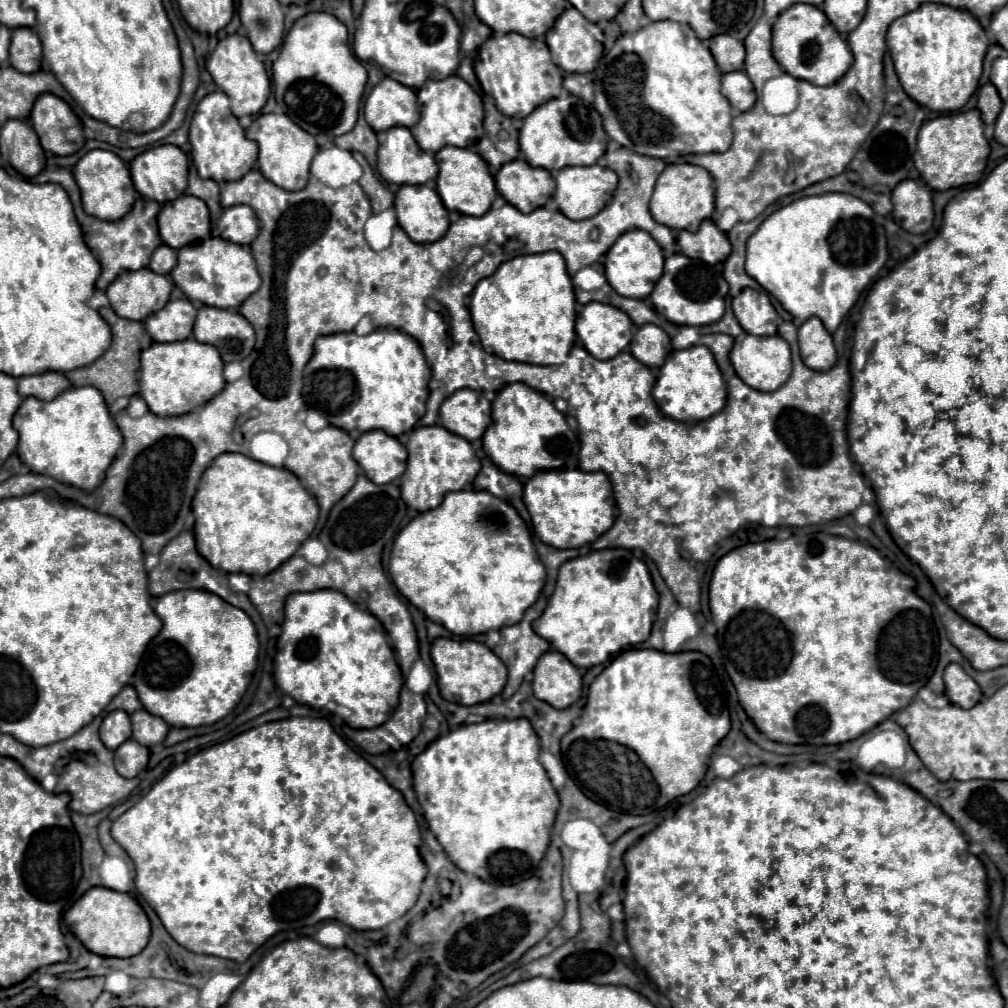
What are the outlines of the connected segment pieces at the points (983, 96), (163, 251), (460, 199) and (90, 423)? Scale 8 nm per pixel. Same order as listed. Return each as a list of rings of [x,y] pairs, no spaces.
[[[987,83],[987,85],[983,85],[979,89],[977,109],[981,111],[981,119],[983,119],[985,125],[993,125],[995,123],[995,119],[997,119],[997,115],[1001,111],[1001,105],[1003,105],[1003,101],[1001,101],[995,85]]]
[[[161,245],[153,253],[149,269],[153,269],[155,273],[161,273],[161,275],[169,275],[175,265],[177,265],[177,251],[169,245]]]
[[[443,147],[441,151],[435,153],[435,161],[439,165],[437,193],[449,211],[459,211],[463,215],[481,217],[491,209],[491,203],[497,197],[497,189],[495,189],[493,175],[489,173],[489,165],[483,161],[481,155],[469,149]]]
[[[69,387],[53,401],[25,397],[13,417],[13,427],[19,431],[17,455],[39,475],[57,479],[59,483],[93,491],[105,479],[105,471],[123,445],[123,435],[109,413],[103,393],[95,387]]]

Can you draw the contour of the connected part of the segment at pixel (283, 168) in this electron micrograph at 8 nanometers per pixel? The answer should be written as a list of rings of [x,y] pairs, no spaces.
[[[283,113],[259,115],[253,121],[253,125],[245,131],[245,135],[249,139],[257,141],[257,145],[259,145],[257,167],[265,177],[269,177],[269,181],[273,181],[275,185],[279,185],[281,189],[287,189],[287,191],[301,191],[307,185],[309,165],[317,153],[317,143],[315,143],[313,135],[303,131]]]

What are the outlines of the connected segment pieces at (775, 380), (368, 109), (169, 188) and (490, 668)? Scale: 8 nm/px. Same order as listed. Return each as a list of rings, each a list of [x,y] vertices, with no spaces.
[[[747,335],[743,341],[737,341],[733,345],[733,351],[729,355],[737,375],[753,389],[757,391],[775,391],[779,389],[791,375],[791,349],[789,343],[779,337],[757,337],[757,335]]]
[[[385,77],[365,101],[365,119],[375,131],[385,131],[395,125],[413,127],[419,121],[415,91]]]
[[[159,145],[159,147],[147,149],[145,153],[137,155],[131,161],[131,179],[133,179],[135,189],[143,197],[165,203],[165,201],[173,201],[185,193],[185,189],[187,189],[187,167],[189,167],[187,155],[179,147]]]
[[[435,639],[431,647],[431,659],[437,671],[437,685],[441,695],[447,701],[461,705],[475,705],[489,701],[499,695],[507,683],[507,667],[505,663],[483,643],[473,639]]]

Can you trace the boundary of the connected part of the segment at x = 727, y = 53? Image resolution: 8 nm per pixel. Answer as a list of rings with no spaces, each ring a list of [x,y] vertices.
[[[719,34],[711,37],[709,49],[711,49],[711,53],[713,53],[713,57],[715,57],[721,73],[743,69],[743,63],[745,63],[745,47],[733,35]]]

